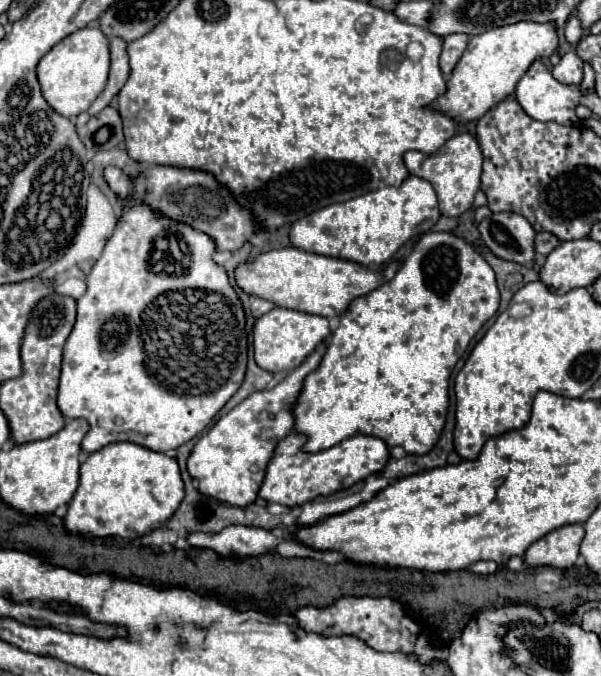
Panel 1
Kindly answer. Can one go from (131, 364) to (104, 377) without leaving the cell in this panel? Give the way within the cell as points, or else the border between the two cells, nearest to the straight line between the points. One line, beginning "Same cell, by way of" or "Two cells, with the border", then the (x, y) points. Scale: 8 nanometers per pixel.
Same cell, by way of (116, 381)

